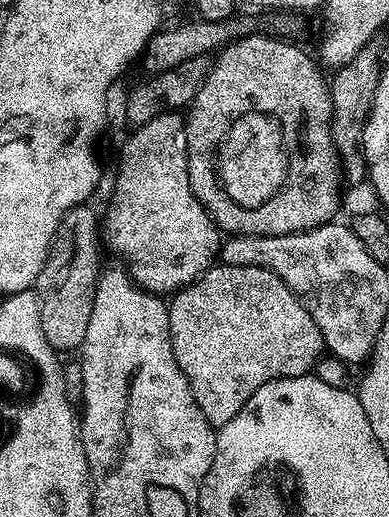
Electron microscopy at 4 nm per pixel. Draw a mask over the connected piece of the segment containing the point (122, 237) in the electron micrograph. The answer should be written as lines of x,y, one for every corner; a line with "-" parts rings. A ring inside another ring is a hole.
162,114
130,132
119,154
114,203
107,218
105,214
105,238
127,260
126,269
139,286
151,294
171,296
216,265
221,231
189,182
184,115

